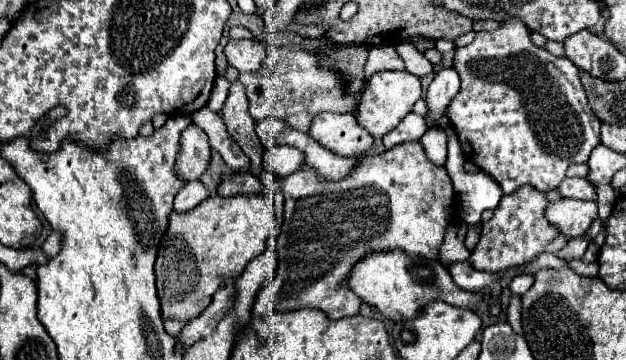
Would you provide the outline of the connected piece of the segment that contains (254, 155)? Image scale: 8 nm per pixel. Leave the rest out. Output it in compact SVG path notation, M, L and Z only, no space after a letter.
M233 82L229 88L229 96L223 104L223 108L219 110L219 116L225 122L225 128L229 132L229 136L241 146L245 146L245 152L249 152L249 158L253 162L253 170L257 172L261 166L261 146L255 134L255 120L249 114L249 102L245 96L243 86L239 86L239 82Z

